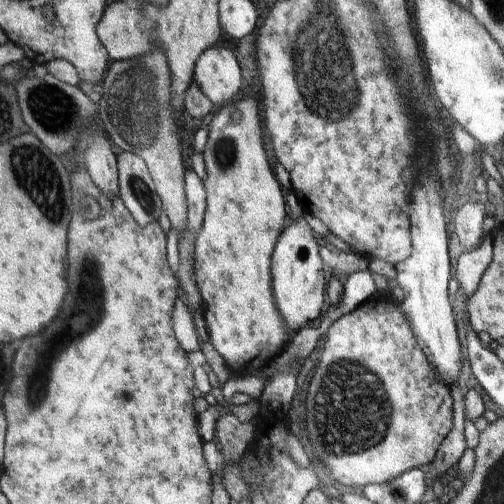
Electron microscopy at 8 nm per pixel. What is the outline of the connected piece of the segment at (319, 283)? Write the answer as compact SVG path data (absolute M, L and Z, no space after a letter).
M299 218L289 228L283 228L271 254L271 292L275 308L291 334L299 332L301 328L307 326L307 322L315 320L321 314L323 290L327 288L325 282L327 268L319 256L317 234L307 226L303 218Z

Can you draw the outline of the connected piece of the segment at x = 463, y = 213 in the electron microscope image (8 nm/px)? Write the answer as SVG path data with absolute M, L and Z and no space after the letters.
M467 202L461 208L451 208L451 218L453 218L453 232L463 250L477 248L483 240L483 220L485 220L483 202L479 204Z

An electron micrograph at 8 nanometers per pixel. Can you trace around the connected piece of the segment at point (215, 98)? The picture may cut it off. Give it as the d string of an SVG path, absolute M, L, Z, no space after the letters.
M207 48L195 62L193 80L213 104L225 106L225 102L237 94L241 86L241 70L233 48Z

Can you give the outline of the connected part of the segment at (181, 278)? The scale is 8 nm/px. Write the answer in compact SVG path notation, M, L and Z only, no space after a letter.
M187 168L185 170L185 196L187 196L187 232L183 234L183 238L179 240L179 268L177 268L177 282L179 288L183 288L189 306L197 310L201 310L201 294L195 286L195 278L193 278L193 260L195 260L195 236L201 230L203 224L203 216L207 210L207 192L203 186L203 180L199 180L199 176Z

